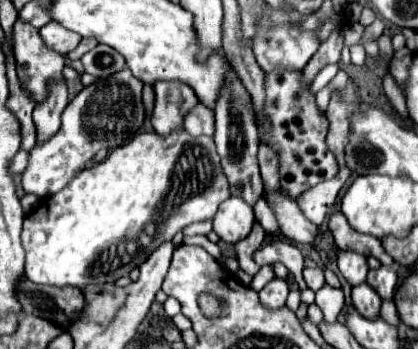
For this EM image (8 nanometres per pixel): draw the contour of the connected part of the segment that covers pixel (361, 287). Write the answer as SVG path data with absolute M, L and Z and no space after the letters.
M367 282L353 286L351 298L353 298L353 306L355 306L361 314L367 314L367 318L375 318L375 314L379 314L381 296L379 296Z

